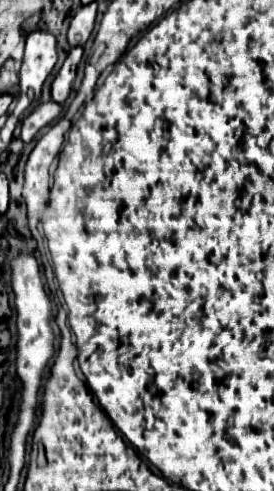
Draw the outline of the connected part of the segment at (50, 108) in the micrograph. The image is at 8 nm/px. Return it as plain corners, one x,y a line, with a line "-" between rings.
47,101
37,105
23,121
21,125
21,141
29,143
43,127
47,127
53,119
57,119
61,113
61,105
55,101

